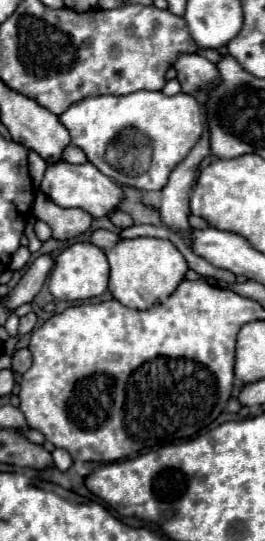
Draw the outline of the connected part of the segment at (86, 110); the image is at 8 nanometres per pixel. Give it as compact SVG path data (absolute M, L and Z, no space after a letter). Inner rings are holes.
M136 91L130 95L100 95L100 97L88 97L80 103L72 103L68 111L60 113L60 123L70 133L70 143L80 147L88 161L98 167L104 175L114 179L118 185L130 185L142 191L160 191L172 169L190 153L190 149L196 145L196 141L202 135L202 113L198 101L192 95L176 93L172 97L164 95L162 91ZM124 129L138 129L152 141L152 161L146 173L142 175L124 175L116 169L112 169L104 161L106 147L118 139L118 135Z

